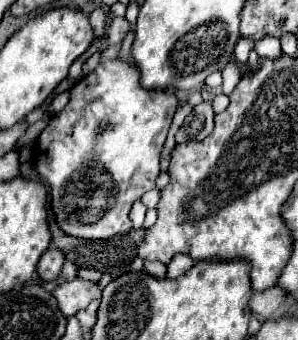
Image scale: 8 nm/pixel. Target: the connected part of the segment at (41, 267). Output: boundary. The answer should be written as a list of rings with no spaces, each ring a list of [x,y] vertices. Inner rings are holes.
[[[49,246],[45,250],[45,254],[41,256],[39,264],[37,264],[37,274],[43,282],[51,282],[51,280],[57,280],[61,276],[61,266],[63,266],[63,254],[55,248],[55,246]]]

